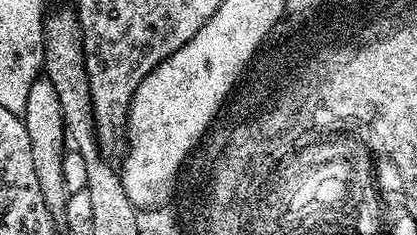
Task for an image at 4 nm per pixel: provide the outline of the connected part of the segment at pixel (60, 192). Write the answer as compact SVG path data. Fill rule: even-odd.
M39 76L29 89L28 102L21 115L22 123L26 126L28 140L32 144L32 160L36 168L36 180L40 180L40 188L44 192L46 207L54 216L61 215L66 209L66 185L62 160L68 150L66 125L60 108L60 100L56 96L56 88L52 88L52 80Z

